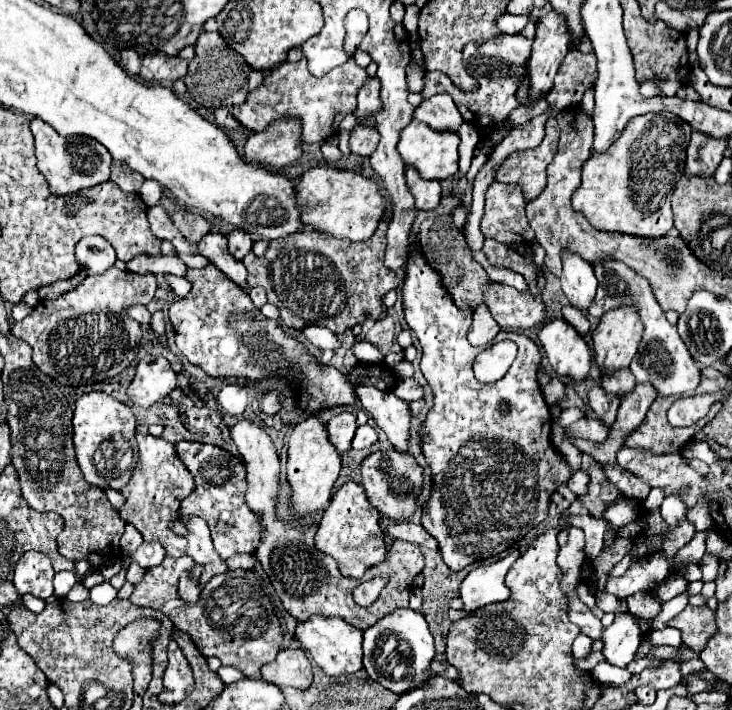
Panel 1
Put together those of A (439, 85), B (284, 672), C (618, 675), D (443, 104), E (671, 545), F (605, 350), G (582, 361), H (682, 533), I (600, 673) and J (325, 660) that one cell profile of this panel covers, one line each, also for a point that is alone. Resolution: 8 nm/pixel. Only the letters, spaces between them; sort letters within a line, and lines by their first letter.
A
B
C I
D
E H
F
G
J

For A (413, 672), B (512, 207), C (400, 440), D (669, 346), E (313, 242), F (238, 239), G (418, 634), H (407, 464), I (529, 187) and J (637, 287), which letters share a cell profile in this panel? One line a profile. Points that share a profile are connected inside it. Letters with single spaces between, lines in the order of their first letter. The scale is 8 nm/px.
A G
B
C
D J
E
F
H
I

